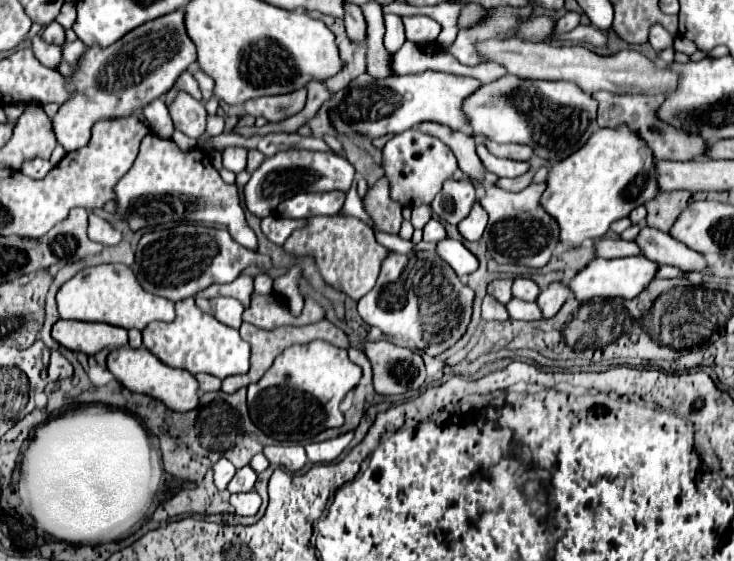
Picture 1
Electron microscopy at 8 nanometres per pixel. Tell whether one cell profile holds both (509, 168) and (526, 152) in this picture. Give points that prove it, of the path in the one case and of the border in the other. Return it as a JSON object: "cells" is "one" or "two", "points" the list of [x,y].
{"cells":"two","points":[[477,141],[481,141],[482,144],[485,144],[485,146],[487,146],[487,148],[498,157],[505,157],[511,160],[532,162]]}

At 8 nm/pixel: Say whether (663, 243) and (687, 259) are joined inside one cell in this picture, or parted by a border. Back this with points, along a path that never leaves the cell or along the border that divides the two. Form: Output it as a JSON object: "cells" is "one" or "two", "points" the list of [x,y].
{"cells":"one","points":[[675,253]]}

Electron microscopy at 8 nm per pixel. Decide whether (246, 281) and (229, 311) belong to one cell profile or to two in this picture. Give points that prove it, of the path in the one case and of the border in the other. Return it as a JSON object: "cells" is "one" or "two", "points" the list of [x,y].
{"cells":"two","points":[[196,297],[203,297],[206,299],[216,298],[219,296],[233,297],[239,300],[239,302],[241,302],[241,304],[243,304],[245,308]]}

